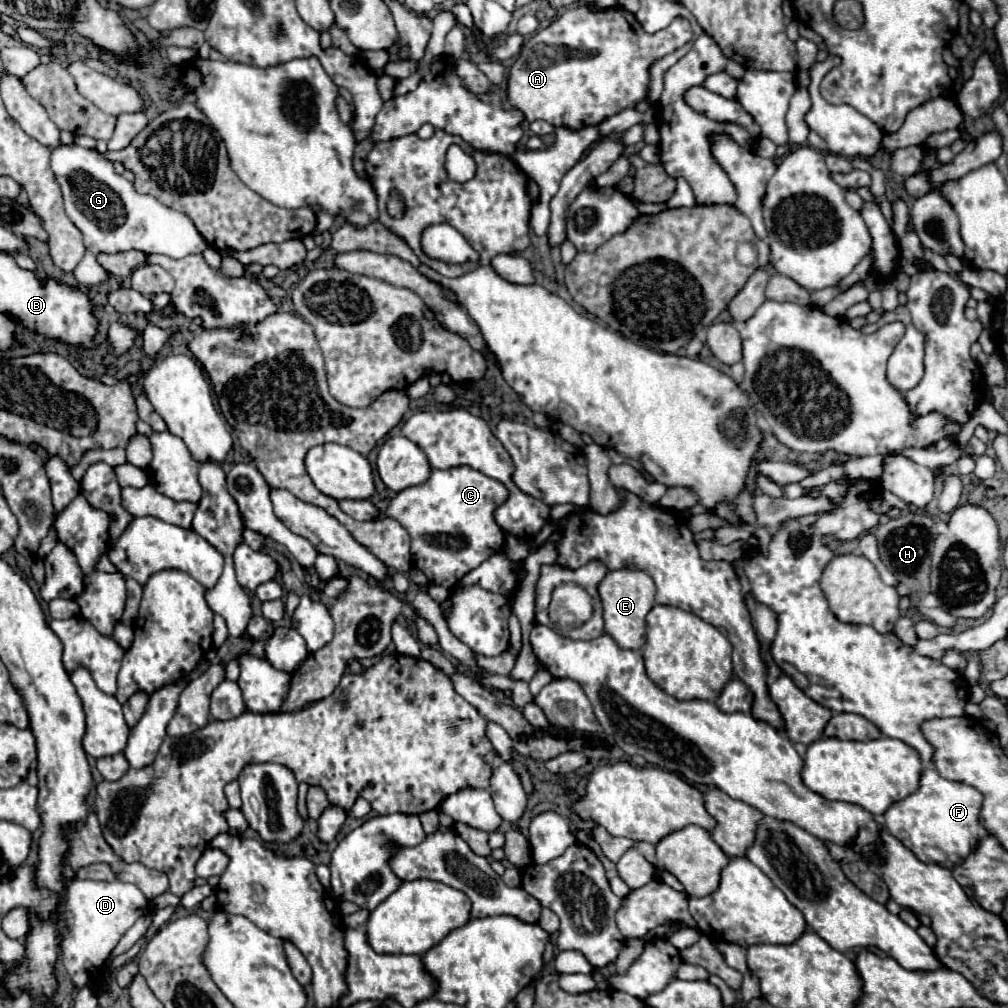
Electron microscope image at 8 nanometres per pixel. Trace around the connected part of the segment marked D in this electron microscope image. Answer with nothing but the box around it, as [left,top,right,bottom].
[59,879,149,987]

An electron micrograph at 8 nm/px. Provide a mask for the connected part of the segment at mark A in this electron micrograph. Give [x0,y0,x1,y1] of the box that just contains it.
[507,5,693,129]

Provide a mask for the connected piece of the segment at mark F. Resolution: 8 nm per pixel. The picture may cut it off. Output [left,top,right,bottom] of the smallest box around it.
[883,769,983,865]

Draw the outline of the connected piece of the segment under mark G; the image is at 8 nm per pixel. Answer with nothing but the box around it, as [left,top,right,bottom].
[51,143,209,259]

